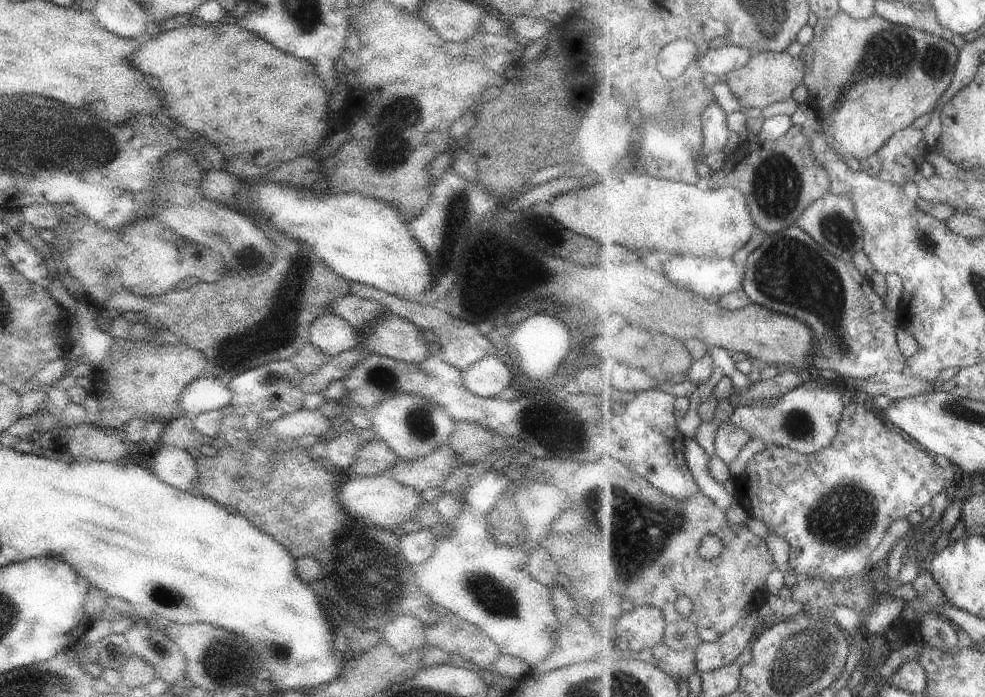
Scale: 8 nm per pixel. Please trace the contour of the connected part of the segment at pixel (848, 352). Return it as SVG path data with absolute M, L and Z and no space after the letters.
M800 227L790 228L790 230L780 232L780 234L774 233L774 236L769 234L761 246L749 256L748 272L746 274L746 280L744 280L743 289L750 295L754 303L762 304L762 306L766 306L766 308L770 308L770 310L774 310L774 312L786 314L786 316L794 316L794 318L806 322L806 324L814 330L817 344L812 362L815 365L815 371L824 368L835 370L835 372L839 374L840 379L843 377L848 378L848 376L854 378L870 378L876 374L885 372L902 372L906 370L908 366L909 358L904 354L903 349L900 348L899 343L899 312L894 312L894 310L888 308L884 297L880 296L880 294L876 294L876 290L872 288L872 279L870 279L870 276L862 274L862 272L858 270L858 266L854 264L854 261L848 262L848 260L843 257L834 256L823 244L820 244L820 241L816 240L816 238Z

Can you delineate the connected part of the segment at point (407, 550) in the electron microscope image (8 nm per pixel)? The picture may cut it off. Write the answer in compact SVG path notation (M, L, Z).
M428 528L400 533L400 550L410 566L426 562L436 552L436 536Z

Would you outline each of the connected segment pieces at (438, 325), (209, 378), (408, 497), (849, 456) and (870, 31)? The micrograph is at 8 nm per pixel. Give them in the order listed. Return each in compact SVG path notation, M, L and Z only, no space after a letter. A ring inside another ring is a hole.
M424 305L424 314L420 314L420 318L413 322L421 331L431 330L438 337L436 346L440 353L440 357L444 359L446 364L458 368L460 372L468 369L472 364L482 360L482 358L496 354L492 342L476 328L475 324L452 318L448 312L438 310L438 307L432 305Z
M206 374L186 387L180 396L183 414L194 420L205 412L220 411L230 404L232 390L215 376Z
M389 474L363 477L356 475L356 478L344 482L344 486L338 492L338 498L343 508L356 512L364 520L372 520L377 528L382 526L382 529L398 531L398 526L407 520L412 520L420 510L420 506L424 504L425 500L420 493L415 488L400 484Z
M850 403L846 406L843 414L843 420L840 424L839 436L836 436L835 442L830 446L823 448L822 451L814 454L802 454L792 450L786 446L769 446L765 451L759 452L758 456L755 456L748 464L744 475L735 478L736 497L741 503L748 509L748 512L752 517L762 520L770 530L771 533L780 534L792 544L792 558L791 563L794 572L799 577L816 577L825 579L851 579L852 577L863 575L866 572L871 571L872 556L875 555L876 549L883 543L884 537L887 532L891 530L891 526L900 519L905 518L918 518L919 511L931 504L932 500L935 500L938 494L944 492L944 490L952 490L955 487L956 472L960 469L955 466L944 468L936 462L936 458L932 458L932 454L928 450L924 451L924 448L908 442L906 436L898 434L898 432L892 432L886 422L882 413L876 409L867 408L866 405L859 403Z
M841 11L832 19L820 19L815 29L816 36L814 40L808 46L804 47L800 55L808 70L804 84L808 89L810 88L812 90L812 94L814 95L814 98L810 98L810 106L816 108L820 118L824 121L824 132L827 135L828 146L838 152L842 157L853 156L859 161L872 158L898 132L911 127L924 114L934 112L936 106L942 100L942 96L944 96L944 93L954 82L954 72L956 72L956 65L958 64L961 50L954 42L941 38L937 34L899 25L876 14L868 18L856 19L844 11Z

